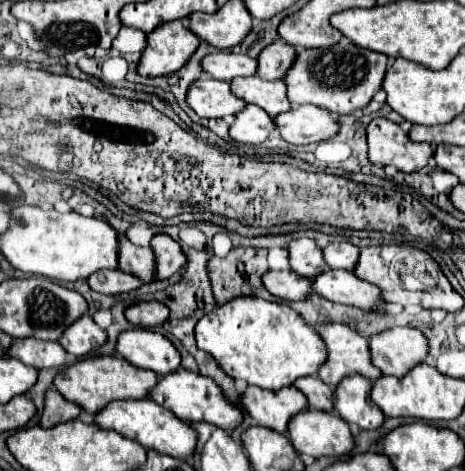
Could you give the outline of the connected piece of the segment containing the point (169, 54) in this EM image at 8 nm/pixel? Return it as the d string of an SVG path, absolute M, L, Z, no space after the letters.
M168 21L158 25L152 33L146 35L146 47L142 49L140 61L136 71L142 77L160 77L160 75L170 75L174 71L178 71L188 59L190 55L196 51L200 39L182 23L182 21Z

